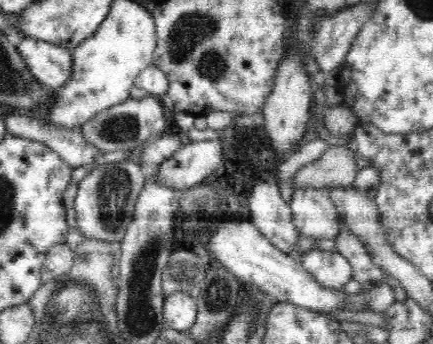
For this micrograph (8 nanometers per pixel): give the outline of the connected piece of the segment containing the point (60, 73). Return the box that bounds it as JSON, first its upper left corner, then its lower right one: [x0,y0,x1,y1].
[16,36,72,90]

